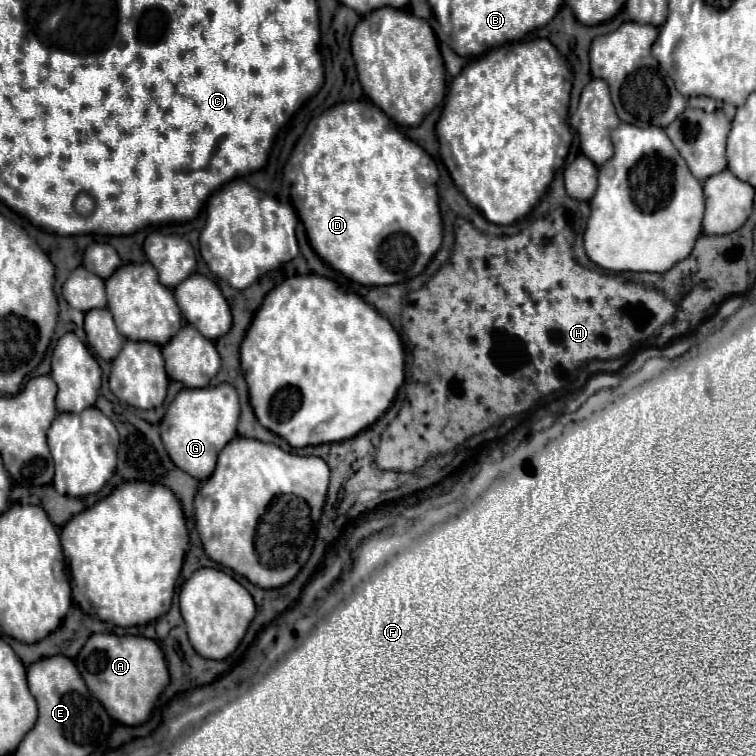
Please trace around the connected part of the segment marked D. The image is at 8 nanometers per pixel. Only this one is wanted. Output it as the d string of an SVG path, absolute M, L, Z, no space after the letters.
M359 99L357 103L337 103L337 107L327 109L310 122L284 167L284 181L286 180L291 186L291 201L307 229L311 247L325 263L329 263L333 269L337 269L339 273L361 285L393 285L413 279L425 269L425 265L441 247L441 215L439 215L437 187L435 187L435 181L439 181L439 169L431 159L431 155L427 155L425 151L421 151L421 159L409 159L409 139L401 135L395 127L397 125L369 99Z

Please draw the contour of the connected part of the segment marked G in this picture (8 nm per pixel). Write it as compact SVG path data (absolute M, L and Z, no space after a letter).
M229 383L203 389L181 389L159 425L163 445L171 461L199 481L209 479L209 475L215 471L221 449L237 437L239 415L239 395Z

